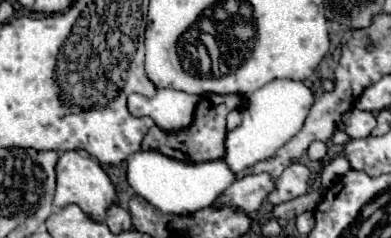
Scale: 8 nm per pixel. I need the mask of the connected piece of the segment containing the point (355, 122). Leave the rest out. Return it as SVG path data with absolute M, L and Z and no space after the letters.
M352 108L340 118L336 128L346 132L350 138L366 138L374 128L374 114Z

